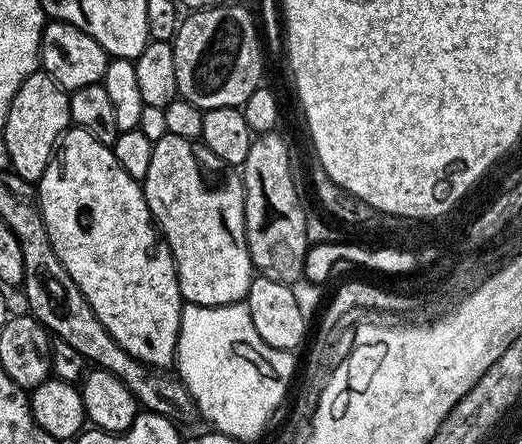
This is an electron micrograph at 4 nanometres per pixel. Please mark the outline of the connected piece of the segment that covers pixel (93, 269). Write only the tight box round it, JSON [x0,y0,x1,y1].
[36,128,184,368]

